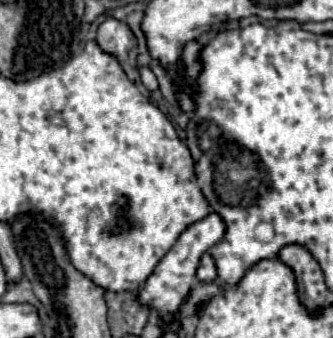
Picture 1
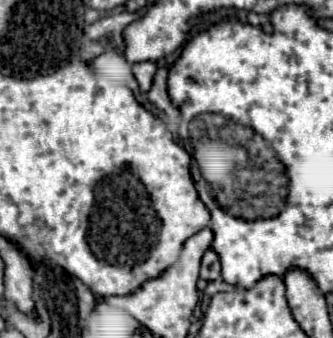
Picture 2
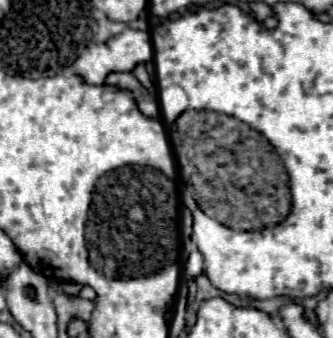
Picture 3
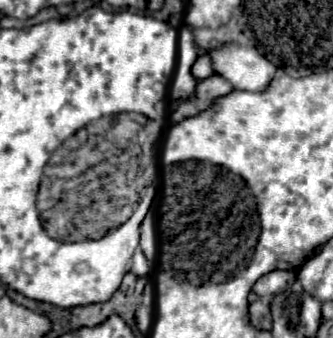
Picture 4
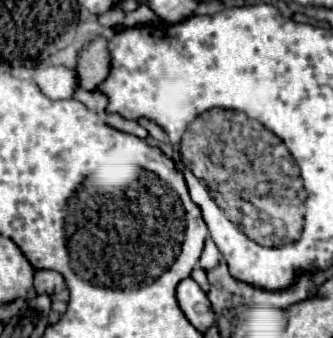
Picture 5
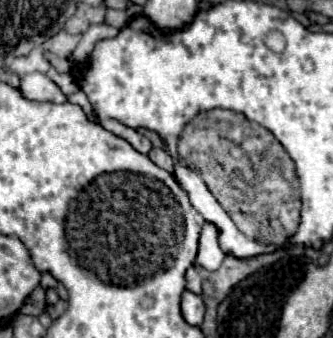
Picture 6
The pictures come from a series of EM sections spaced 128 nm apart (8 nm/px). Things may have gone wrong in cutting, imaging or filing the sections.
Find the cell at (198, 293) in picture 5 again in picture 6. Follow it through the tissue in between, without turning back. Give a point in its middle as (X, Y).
(193, 310)

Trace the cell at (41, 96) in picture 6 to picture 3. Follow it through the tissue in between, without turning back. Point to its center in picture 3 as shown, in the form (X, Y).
(122, 53)

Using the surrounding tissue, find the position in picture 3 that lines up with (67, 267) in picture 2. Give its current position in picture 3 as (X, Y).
(76, 267)

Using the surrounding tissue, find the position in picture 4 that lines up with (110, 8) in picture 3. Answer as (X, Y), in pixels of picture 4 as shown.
(223, 6)

